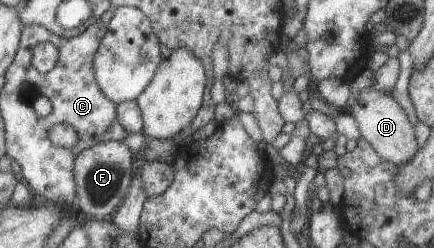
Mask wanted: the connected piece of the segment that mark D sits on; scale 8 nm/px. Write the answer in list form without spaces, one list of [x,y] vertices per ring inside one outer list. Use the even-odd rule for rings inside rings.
[[[375,87],[361,91],[348,113],[352,115],[361,137],[370,142],[376,153],[387,159],[388,162],[401,166],[412,160],[418,151],[414,128],[404,109],[390,94],[385,95]]]

